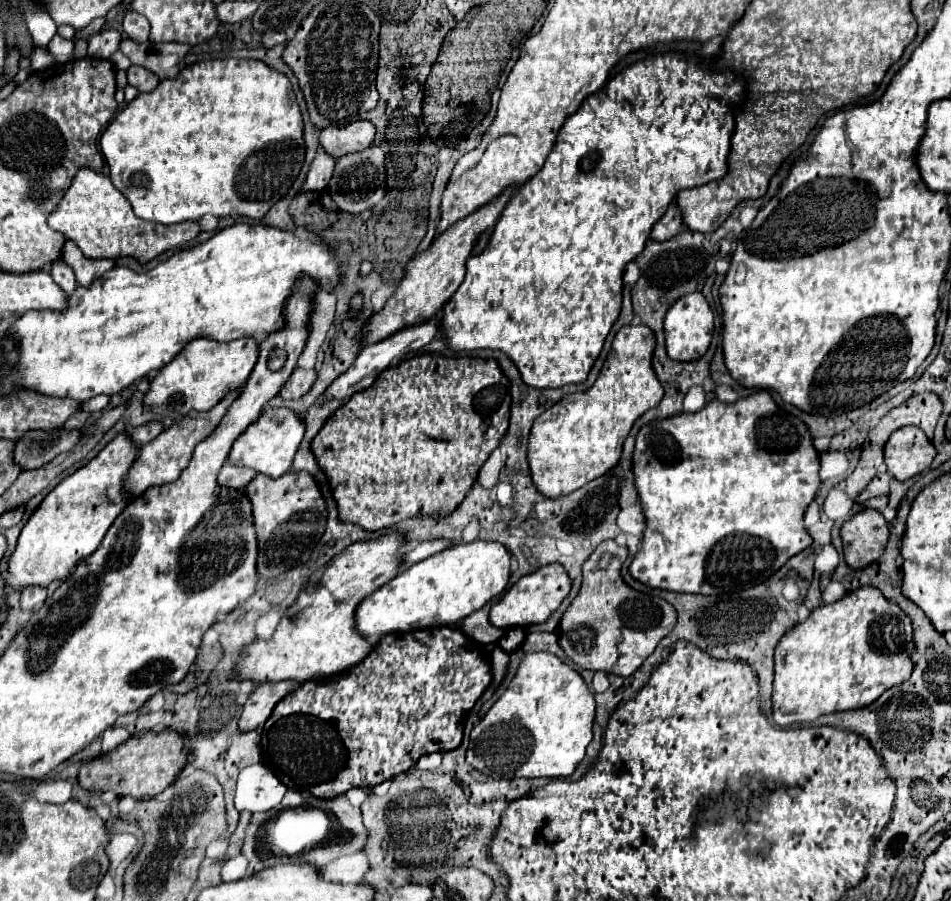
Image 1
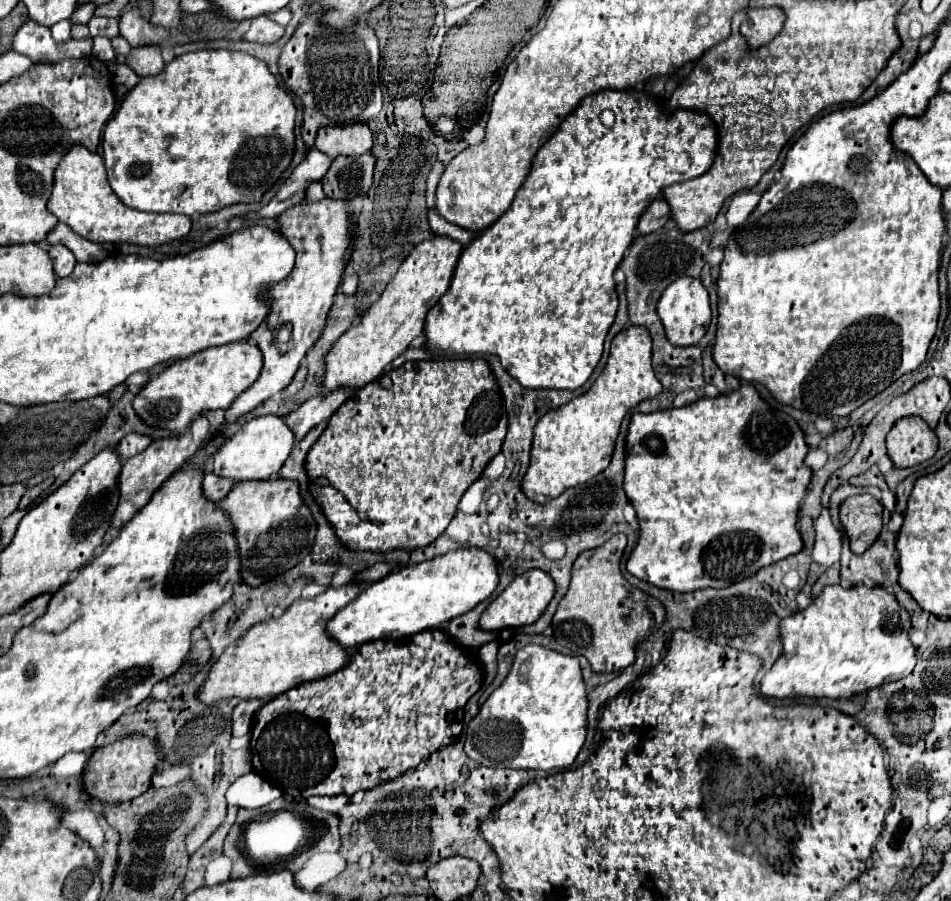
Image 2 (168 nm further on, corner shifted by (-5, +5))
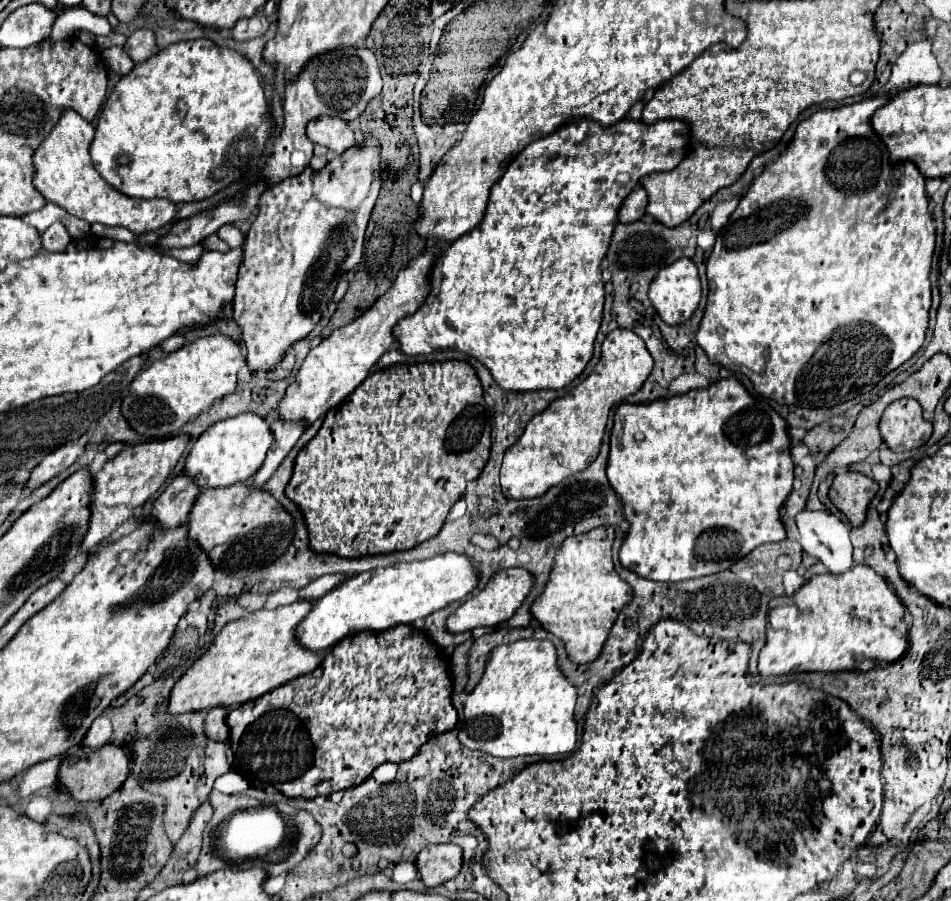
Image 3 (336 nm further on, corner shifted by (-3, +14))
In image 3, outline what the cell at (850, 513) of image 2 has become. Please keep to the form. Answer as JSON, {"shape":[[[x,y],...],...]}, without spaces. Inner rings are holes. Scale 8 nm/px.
{"shape":[[[846,470],[836,474],[828,496],[832,504],[850,520],[850,524],[858,528],[862,526],[868,504],[876,492],[878,484],[872,478],[854,470]]]}

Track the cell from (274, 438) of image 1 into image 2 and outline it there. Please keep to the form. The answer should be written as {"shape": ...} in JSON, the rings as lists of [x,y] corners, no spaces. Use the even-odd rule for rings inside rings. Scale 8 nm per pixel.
{"shape":[[[262,415],[248,423],[242,423],[230,437],[226,437],[224,445],[214,455],[214,473],[232,477],[234,481],[246,481],[246,479],[270,479],[272,475],[278,475],[286,459],[290,457],[290,451],[294,447],[294,433],[284,423],[284,417],[280,415]]]}

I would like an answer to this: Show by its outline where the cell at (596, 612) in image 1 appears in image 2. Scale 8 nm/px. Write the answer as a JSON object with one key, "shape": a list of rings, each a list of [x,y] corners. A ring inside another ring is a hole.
{"shape":[[[616,533],[604,545],[582,551],[572,567],[570,589],[552,619],[554,639],[574,653],[584,655],[596,673],[622,671],[630,667],[634,663],[638,643],[646,641],[646,637],[656,633],[666,621],[664,605],[656,597],[632,587],[622,577],[620,559],[624,549],[626,535]]]}

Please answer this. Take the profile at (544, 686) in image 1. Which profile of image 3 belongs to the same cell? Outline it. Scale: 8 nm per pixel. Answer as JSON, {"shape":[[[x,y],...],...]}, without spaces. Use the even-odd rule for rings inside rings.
{"shape":[[[516,640],[496,646],[488,654],[484,674],[464,702],[460,742],[498,758],[538,754],[566,754],[576,744],[576,688],[556,666],[556,648],[550,640]]]}

